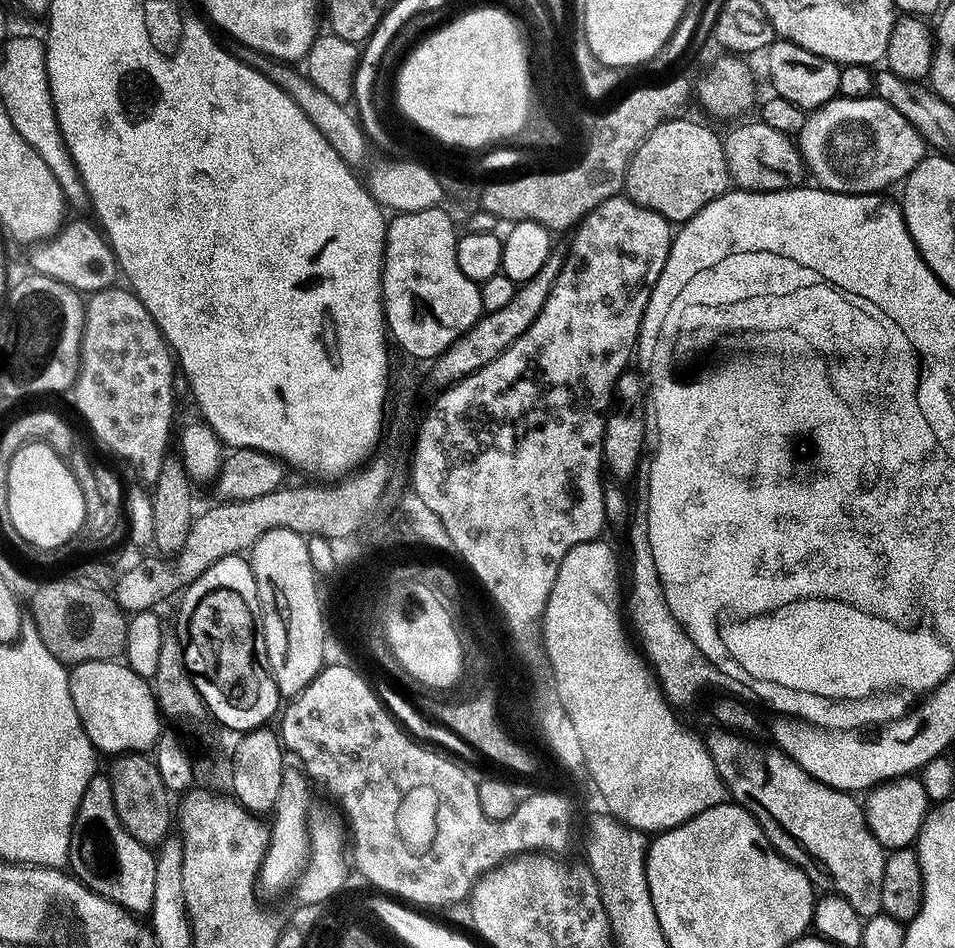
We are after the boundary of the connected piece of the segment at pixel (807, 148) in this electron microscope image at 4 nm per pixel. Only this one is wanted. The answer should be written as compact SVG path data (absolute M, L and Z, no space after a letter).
M837 98L830 101L807 117L798 143L804 167L810 173L811 179L813 176L816 179L813 181L826 192L847 196L875 196L887 193L887 188L892 188L895 184L903 185L909 174L926 158L926 143L919 131L887 102L877 98Z

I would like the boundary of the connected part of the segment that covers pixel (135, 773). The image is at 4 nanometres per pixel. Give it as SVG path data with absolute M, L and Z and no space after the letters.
M125 754L119 755L113 762L112 770L108 772L111 782L111 789L114 790L115 809L118 810L119 820L123 828L128 831L138 842L153 850L167 838L170 828L174 826L174 806L170 804L171 793L165 787L160 776L157 763L146 754Z

